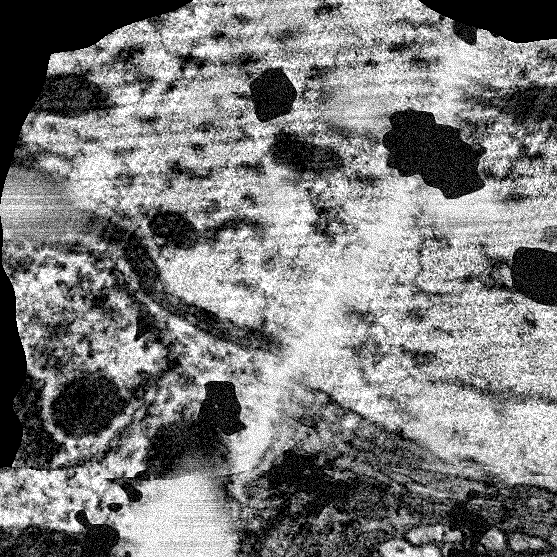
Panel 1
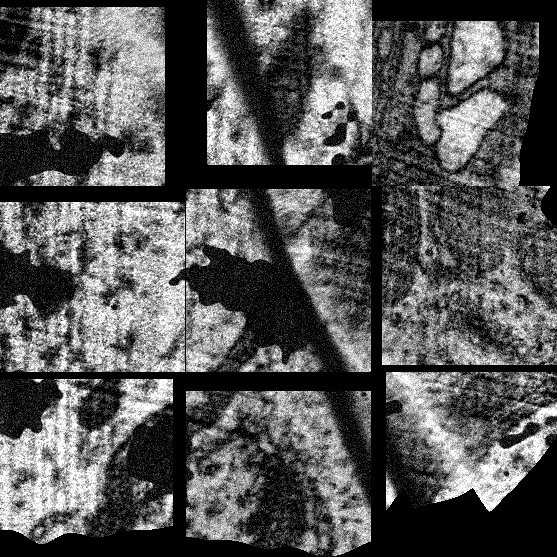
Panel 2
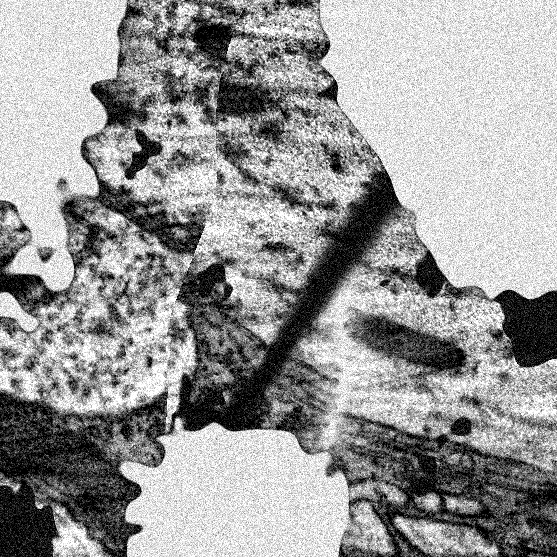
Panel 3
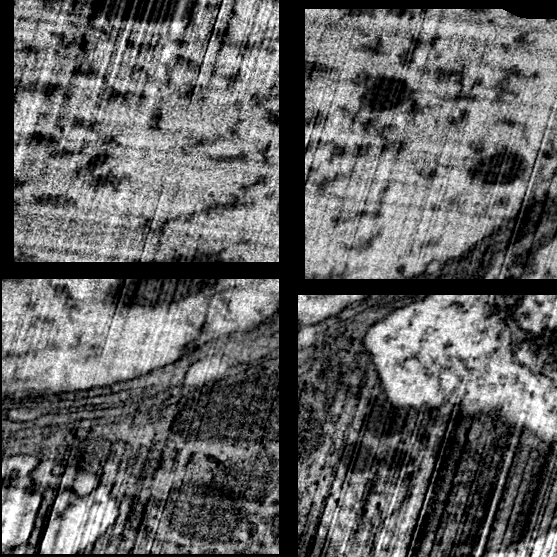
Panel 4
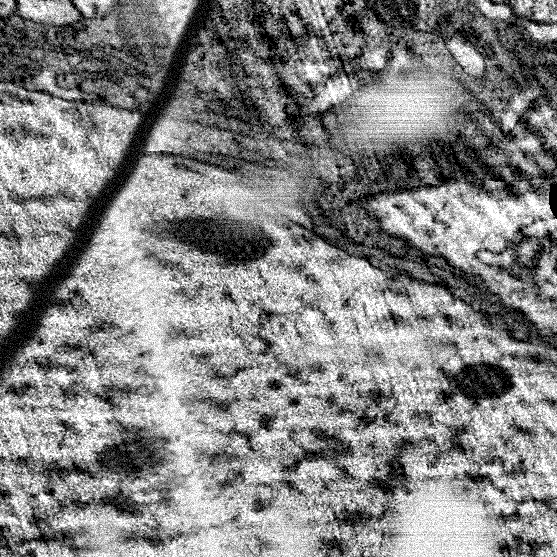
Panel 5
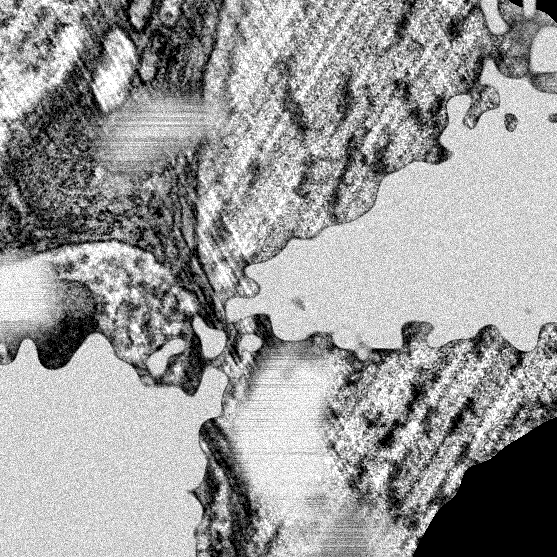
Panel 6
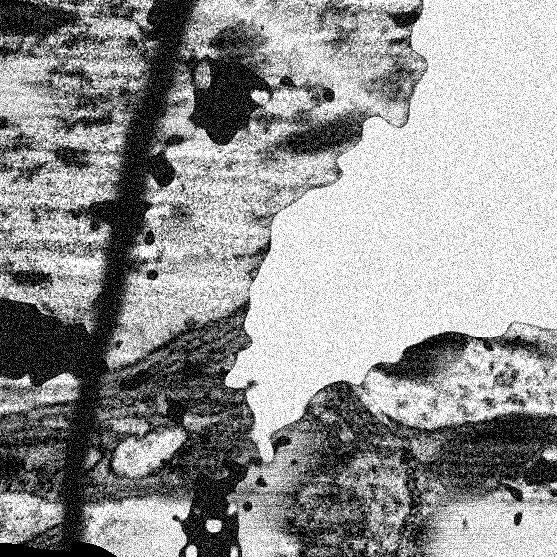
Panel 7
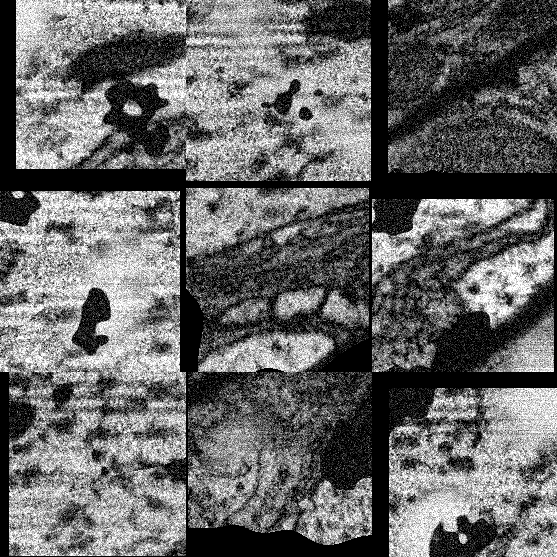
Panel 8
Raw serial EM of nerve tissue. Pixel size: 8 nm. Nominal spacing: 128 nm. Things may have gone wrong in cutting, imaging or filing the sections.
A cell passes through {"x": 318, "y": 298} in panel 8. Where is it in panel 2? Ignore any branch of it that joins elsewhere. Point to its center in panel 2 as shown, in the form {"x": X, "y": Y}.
{"x": 431, "y": 59}

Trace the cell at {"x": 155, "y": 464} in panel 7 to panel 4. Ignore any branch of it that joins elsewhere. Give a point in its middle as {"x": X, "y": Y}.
{"x": 73, "y": 523}

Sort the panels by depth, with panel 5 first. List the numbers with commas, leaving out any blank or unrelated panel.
5, 8, 4, 2, 3, 1, 7, 6

